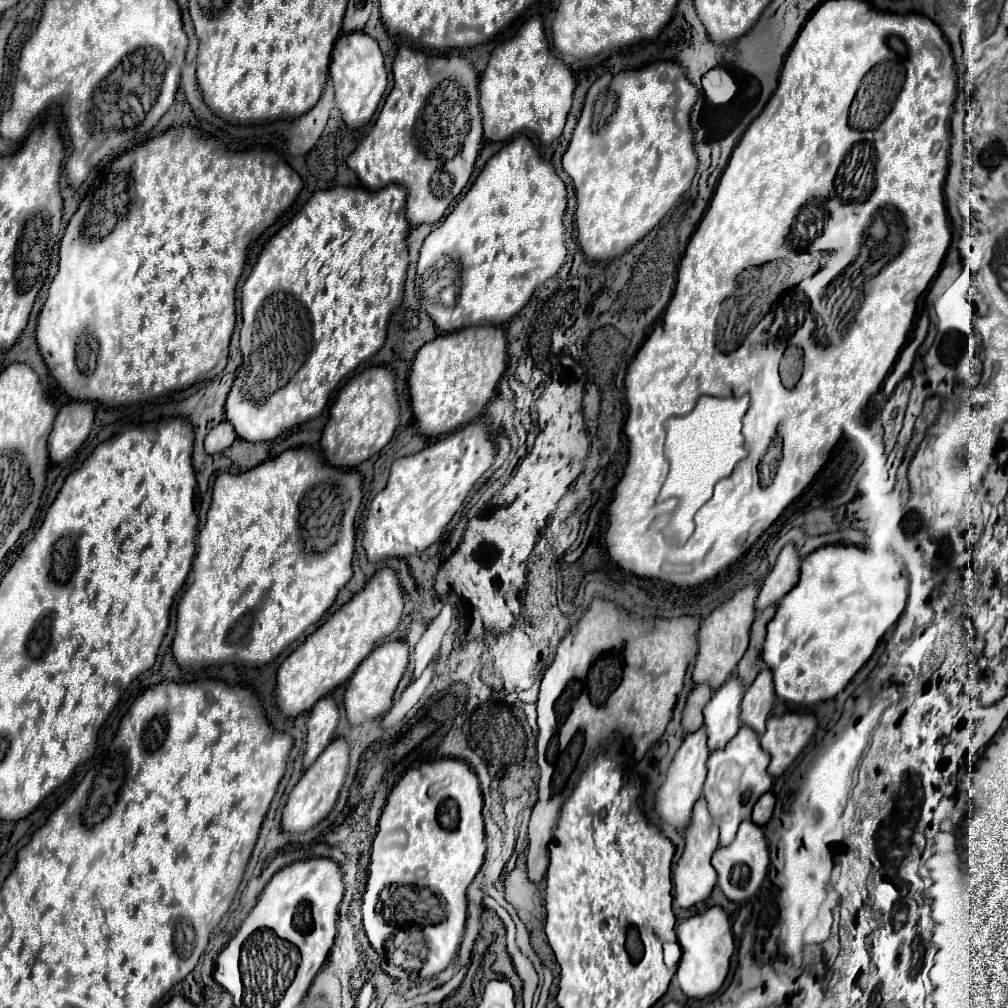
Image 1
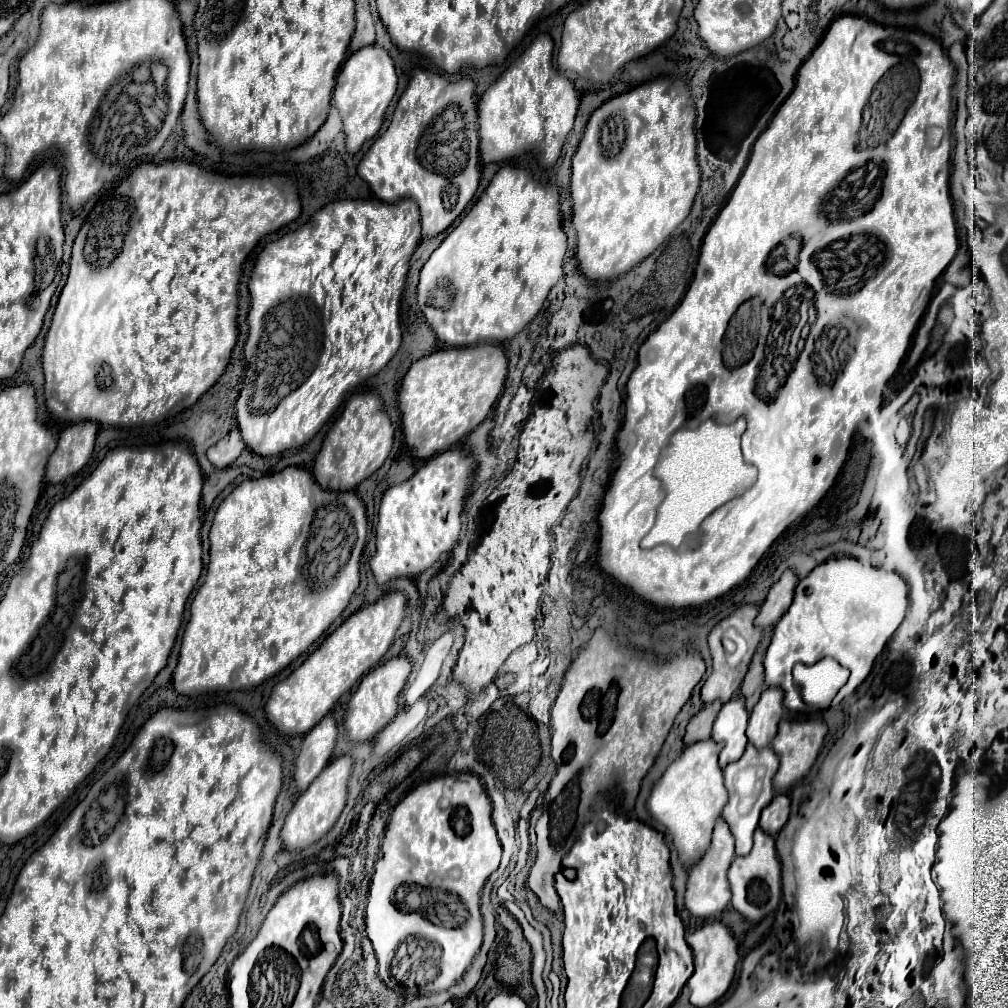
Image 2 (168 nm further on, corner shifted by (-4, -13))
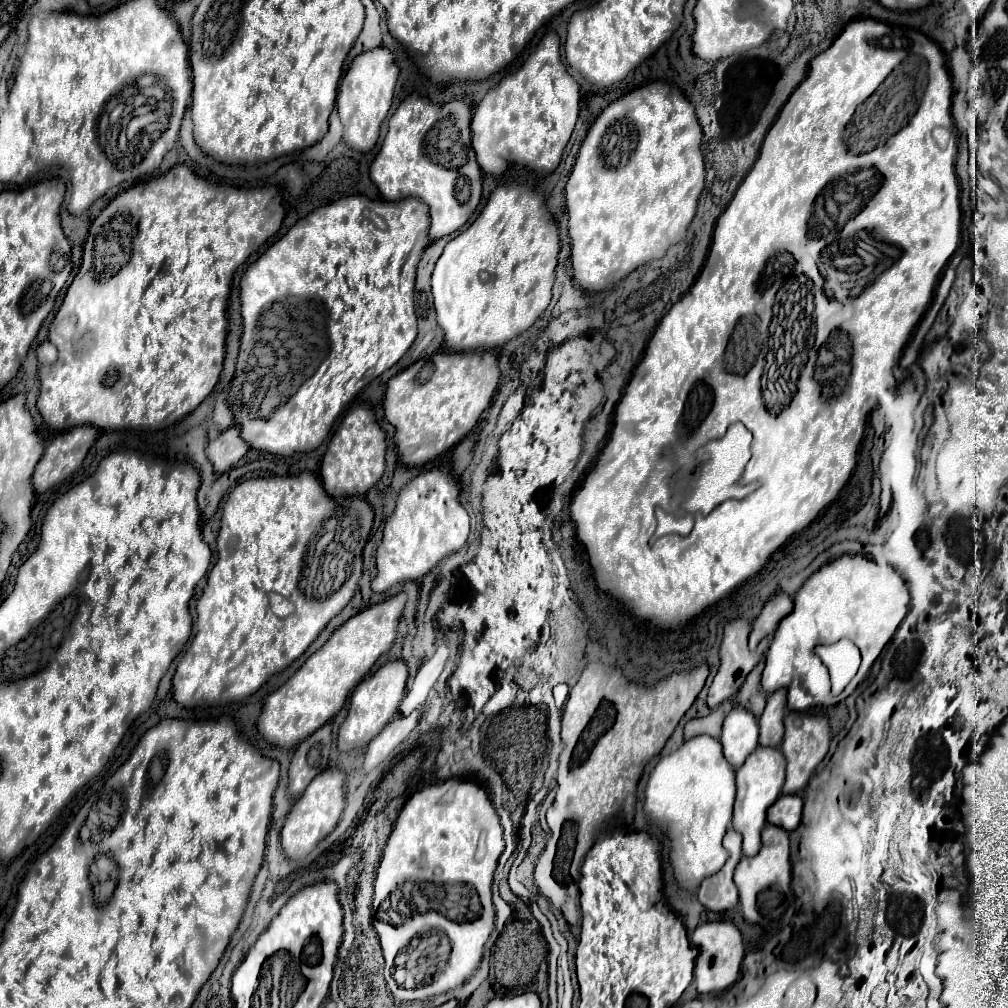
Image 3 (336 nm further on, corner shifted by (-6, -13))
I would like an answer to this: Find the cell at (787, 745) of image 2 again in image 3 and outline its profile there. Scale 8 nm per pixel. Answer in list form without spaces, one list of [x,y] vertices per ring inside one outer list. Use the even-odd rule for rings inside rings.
[[[788,713],[784,719],[784,741],[782,741],[782,753],[788,761],[786,767],[786,781],[782,787],[782,793],[798,793],[800,789],[806,787],[812,771],[816,769],[816,765],[826,757],[828,747],[830,747],[830,725],[826,717],[808,717],[802,713]]]

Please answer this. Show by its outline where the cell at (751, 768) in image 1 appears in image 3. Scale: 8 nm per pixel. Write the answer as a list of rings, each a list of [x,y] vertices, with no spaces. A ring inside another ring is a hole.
[[[760,745],[748,755],[744,765],[736,769],[738,795],[736,795],[736,803],[734,803],[732,825],[734,825],[736,831],[740,831],[740,835],[744,839],[742,853],[748,855],[748,857],[756,855],[760,851],[760,847],[762,847],[760,833],[766,827],[766,811],[778,799],[778,795],[782,791],[784,771],[786,771],[786,759],[784,759],[782,751],[772,749],[772,747],[760,747]]]

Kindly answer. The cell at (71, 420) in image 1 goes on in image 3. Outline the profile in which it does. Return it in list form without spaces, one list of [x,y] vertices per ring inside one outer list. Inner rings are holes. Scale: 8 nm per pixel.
[[[88,425],[72,427],[56,435],[34,469],[32,485],[36,493],[48,491],[50,487],[68,479],[76,469],[80,469],[86,453],[96,439],[98,431]]]

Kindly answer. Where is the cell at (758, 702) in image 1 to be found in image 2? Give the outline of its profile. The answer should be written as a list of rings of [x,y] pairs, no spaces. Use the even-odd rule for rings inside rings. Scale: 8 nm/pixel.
[[[768,687],[762,693],[758,705],[752,709],[746,735],[754,747],[758,749],[768,747],[776,737],[778,721],[784,713],[782,699],[784,699],[784,691],[780,687]]]

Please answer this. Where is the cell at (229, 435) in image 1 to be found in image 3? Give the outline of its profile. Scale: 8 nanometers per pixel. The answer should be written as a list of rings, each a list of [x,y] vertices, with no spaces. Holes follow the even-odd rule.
[[[236,425],[220,433],[206,447],[206,455],[212,461],[216,475],[222,475],[230,467],[234,467],[246,453],[248,453],[248,443],[242,439],[240,429]]]

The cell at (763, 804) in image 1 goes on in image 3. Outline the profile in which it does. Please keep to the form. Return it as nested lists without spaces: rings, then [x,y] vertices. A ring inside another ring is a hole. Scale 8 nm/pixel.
[[[780,795],[776,803],[768,809],[768,823],[792,831],[800,823],[802,797],[800,795]]]

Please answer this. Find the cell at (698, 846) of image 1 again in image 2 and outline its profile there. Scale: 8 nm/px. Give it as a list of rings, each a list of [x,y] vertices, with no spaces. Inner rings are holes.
[[[718,819],[716,827],[714,827],[714,837],[712,837],[712,845],[706,851],[706,855],[702,857],[702,861],[698,861],[690,873],[688,873],[688,889],[686,889],[686,909],[694,915],[694,917],[714,917],[718,913],[722,913],[726,909],[726,905],[730,903],[730,885],[728,885],[728,877],[726,871],[730,867],[734,859],[734,837],[730,833],[730,827],[726,825],[724,819]]]

